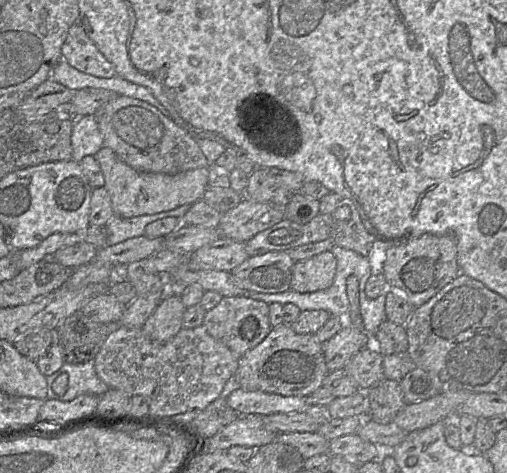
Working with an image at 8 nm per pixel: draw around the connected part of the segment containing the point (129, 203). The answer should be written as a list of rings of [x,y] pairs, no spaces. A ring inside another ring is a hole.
[[[103,146],[94,157],[105,178],[114,214],[122,218],[155,214],[173,210],[186,204],[193,204],[203,198],[208,188],[208,167],[190,169],[175,175],[154,172],[138,172],[125,164],[108,147]]]

